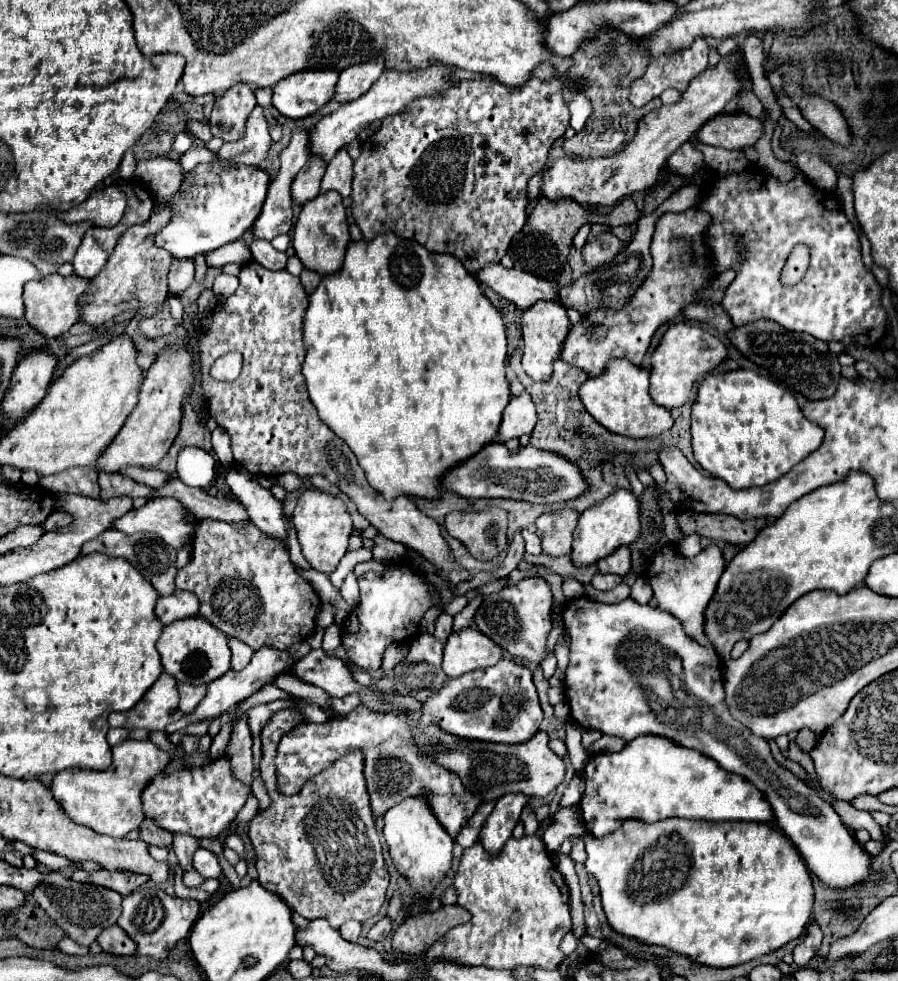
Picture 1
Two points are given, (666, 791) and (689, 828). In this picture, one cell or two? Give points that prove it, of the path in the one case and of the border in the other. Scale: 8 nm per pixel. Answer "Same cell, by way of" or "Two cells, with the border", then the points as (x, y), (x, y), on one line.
Two cells, with the border (622, 824), (626, 819), (631, 818), (655, 823), (656, 821), (673, 816), (708, 821), (743, 821)

